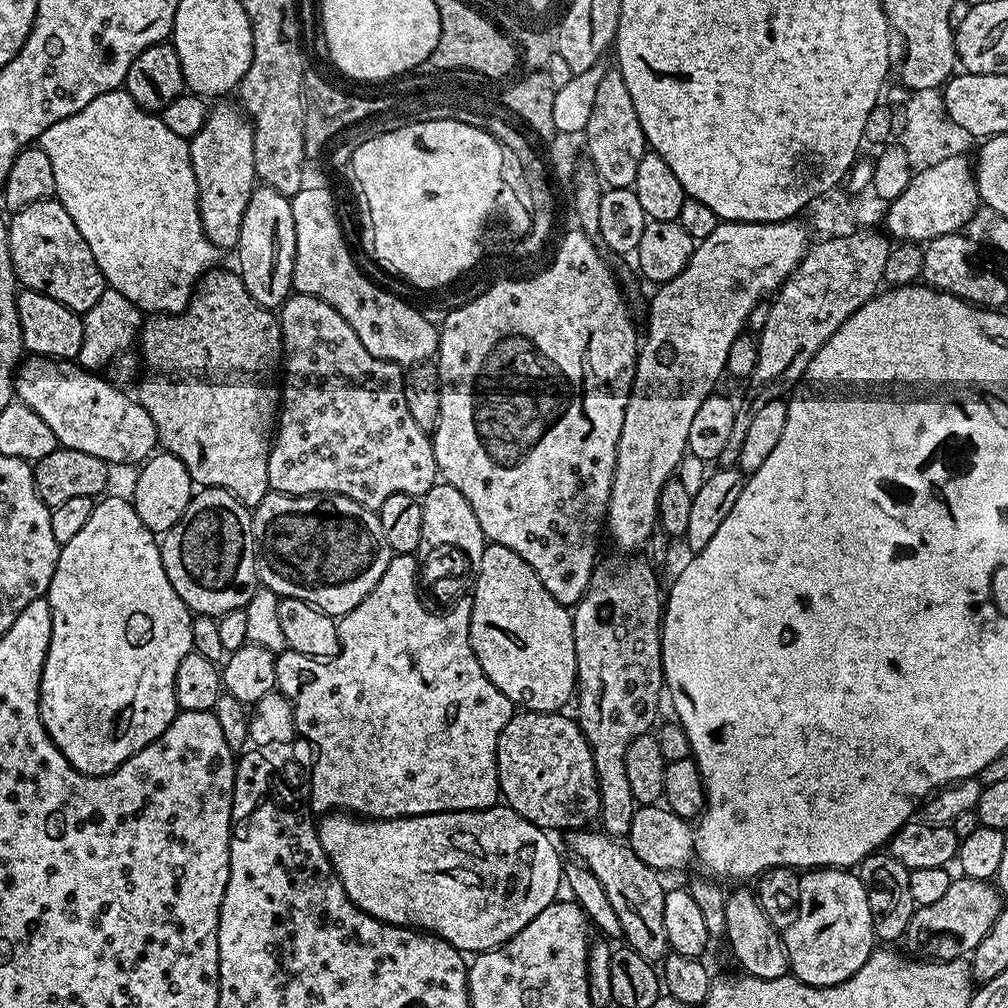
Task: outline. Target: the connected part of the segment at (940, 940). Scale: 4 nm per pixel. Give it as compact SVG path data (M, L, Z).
M953 879L950 890L930 906L917 907L910 918L910 926L904 931L902 944L916 958L959 960L967 957L986 938L990 926L998 918L1002 907L1002 893L995 883L986 880Z

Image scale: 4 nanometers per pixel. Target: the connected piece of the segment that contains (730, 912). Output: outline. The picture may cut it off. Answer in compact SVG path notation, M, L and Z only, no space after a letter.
M736 886L733 892L727 893L726 902L726 944L732 947L732 956L741 964L743 971L754 978L766 978L767 980L781 980L782 977L789 975L788 951L784 948L784 941L781 933L770 922L770 918L764 912L760 904L760 898L755 891L748 886Z

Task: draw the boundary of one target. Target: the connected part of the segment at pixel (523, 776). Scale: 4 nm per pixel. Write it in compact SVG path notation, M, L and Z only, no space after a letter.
M517 711L506 722L496 747L500 795L507 807L545 830L575 830L600 814L594 758L579 723L560 712Z

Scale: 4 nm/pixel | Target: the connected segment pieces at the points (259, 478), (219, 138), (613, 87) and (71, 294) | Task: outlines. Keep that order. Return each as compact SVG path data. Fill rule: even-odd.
M213 270L207 272L196 291L192 293L192 301L183 310L175 314L156 314L143 321L138 335L139 355L142 357L143 367L149 368L148 377L141 379L138 399L140 405L148 411L150 418L156 427L156 438L159 447L165 452L173 452L186 466L193 485L204 488L221 488L235 496L248 509L254 509L262 502L262 498L268 495L268 451L272 448L274 429L278 423L278 409L282 399L282 384L278 379L278 373L282 368L282 345L280 343L280 322L275 311L263 308L254 298L250 298L250 290L242 282L242 278L235 271L220 272Z
M220 102L216 109L204 117L204 124L196 136L191 137L188 149L198 182L198 210L202 230L217 250L235 249L238 234L242 234L242 218L246 202L258 187L254 166L254 134L252 121L235 103Z
M619 70L605 71L602 82L598 82L590 122L584 127L582 136L588 139L587 159L603 183L608 188L631 188L634 174L638 174L638 162L642 162L646 151L646 141L630 90L626 90L626 82Z
M39 200L13 212L7 226L12 269L25 289L46 294L54 298L54 302L62 302L62 306L71 312L81 314L90 310L102 297L106 289L102 270L98 270L98 262L94 262L94 254L90 254L86 238L78 234L74 218L66 214L59 200Z

